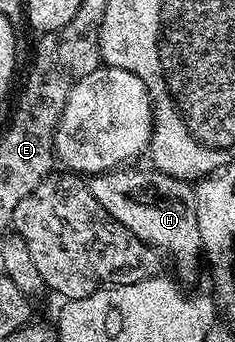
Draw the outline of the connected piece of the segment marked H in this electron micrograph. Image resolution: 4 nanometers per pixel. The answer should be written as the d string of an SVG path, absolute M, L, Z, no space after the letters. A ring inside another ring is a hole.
M119 166L108 172L91 175L88 180L90 193L96 198L96 202L100 202L100 206L104 206L104 210L108 210L108 214L112 214L112 218L116 218L116 222L120 222L120 226L132 230L136 238L140 238L159 253L167 252L174 263L174 272L179 276L177 279L183 285L190 284L198 276L198 260L200 264L200 257L203 255L200 226L196 223L194 184L189 180L159 172L150 166L134 167L138 166Z

